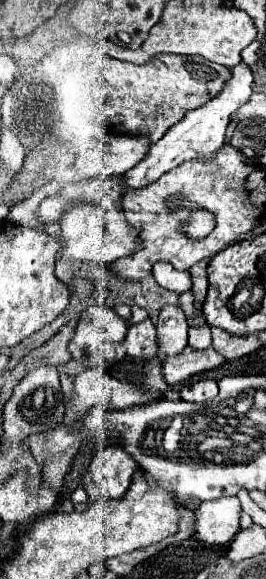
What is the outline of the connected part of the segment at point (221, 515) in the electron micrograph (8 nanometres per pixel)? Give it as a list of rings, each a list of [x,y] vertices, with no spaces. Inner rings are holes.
[[[235,496],[201,502],[195,508],[195,532],[191,538],[209,546],[229,544],[239,532],[239,514],[241,504]]]

